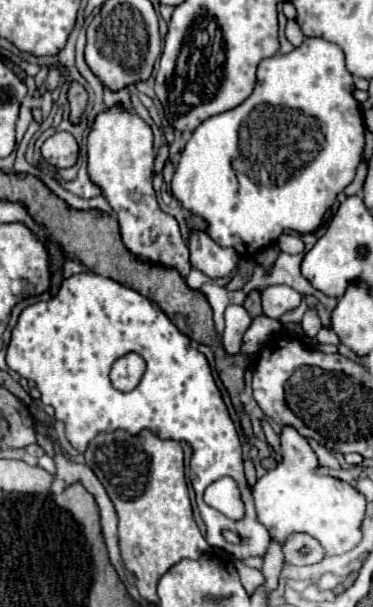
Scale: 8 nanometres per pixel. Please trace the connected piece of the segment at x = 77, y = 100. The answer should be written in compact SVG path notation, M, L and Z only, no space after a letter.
M72 83L72 85L70 85L70 91L68 91L68 101L70 101L70 119L72 119L74 123L78 123L84 107L86 107L86 99L88 99L88 97L86 97L84 87L78 85L78 83Z

